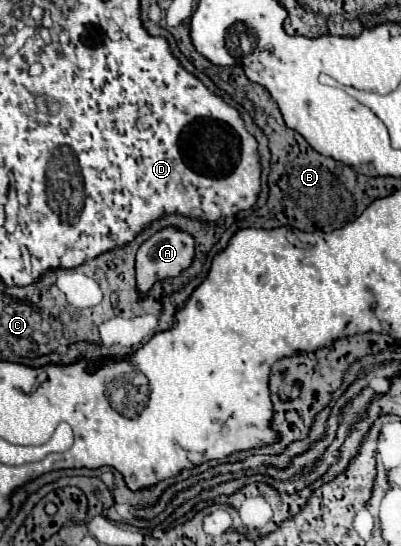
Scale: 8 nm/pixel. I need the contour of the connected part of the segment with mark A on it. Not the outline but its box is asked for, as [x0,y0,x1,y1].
[137,227,193,291]

